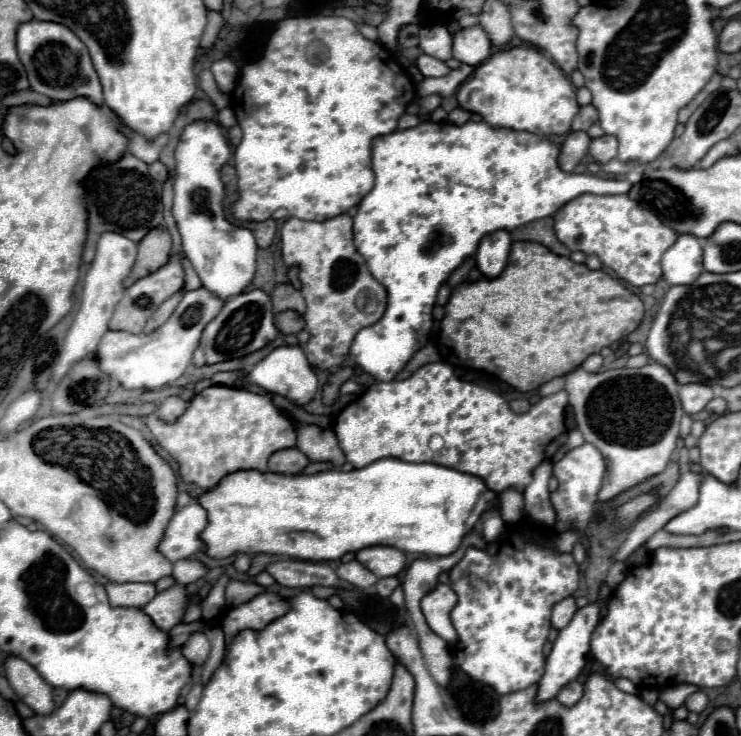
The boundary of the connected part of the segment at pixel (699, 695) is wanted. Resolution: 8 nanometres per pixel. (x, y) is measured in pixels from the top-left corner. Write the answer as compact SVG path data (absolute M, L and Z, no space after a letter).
M698 690L698 692L694 692L694 694L690 694L688 696L688 700L684 702L684 706L690 710L690 712L704 712L704 708L706 708L706 704L708 704L708 696L702 692L702 690Z

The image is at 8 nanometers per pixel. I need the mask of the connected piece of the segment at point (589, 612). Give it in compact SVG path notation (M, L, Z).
M594 602L594 604L588 604L584 608L578 608L574 618L570 620L570 624L560 630L560 634L552 646L552 652L546 660L546 670L544 670L544 676L540 680L540 690L538 690L536 700L544 702L544 700L554 698L562 686L572 682L582 672L582 668L586 664L586 656L590 652L590 636L596 628L598 620L600 620L600 606Z

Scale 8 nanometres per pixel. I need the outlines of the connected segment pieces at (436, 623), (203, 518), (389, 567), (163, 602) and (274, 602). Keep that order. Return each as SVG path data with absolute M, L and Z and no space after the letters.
M438 584L430 594L422 598L422 612L426 616L428 626L450 644L458 642L458 634L450 620L450 612L456 606L456 602L458 596L448 584Z
M192 500L188 506L178 510L170 520L164 540L160 544L160 552L170 562L176 562L200 552L204 548L200 534L206 528L206 524L208 524L206 510L198 504L198 500Z
M370 546L356 554L356 560L372 570L378 578L396 576L406 566L404 552L390 546Z
M176 584L168 590L158 592L158 596L144 606L144 612L160 630L172 630L178 622L182 622L188 604L190 596L186 594L186 586Z
M270 592L258 594L250 602L236 606L236 608L230 608L220 622L224 628L224 634L226 634L226 642L230 642L232 636L244 628L262 630L274 618L284 614L286 608L288 608L286 602L280 600L278 594L270 594Z

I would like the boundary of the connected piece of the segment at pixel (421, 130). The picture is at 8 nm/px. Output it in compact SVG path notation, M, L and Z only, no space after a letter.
M426 120L426 122L418 124L416 128L396 130L392 134L386 134L386 136L380 136L380 138L374 140L374 146L372 146L372 170L376 174L376 182L374 182L374 188L358 204L358 212L354 216L354 244L356 244L356 250L364 256L370 274L374 278L378 278L378 282L382 282L382 286L388 290L388 308L386 308L384 316L376 324L362 328L356 334L356 338L354 338L352 346L350 346L350 358L364 372L374 376L376 380L394 380L396 378L396 374L414 356L414 352L418 352L428 340L428 334L432 330L432 308L434 308L434 302L436 302L438 288L448 280L448 276L466 258L476 254L476 248L478 248L480 240L486 234L492 234L494 230L508 230L510 232L510 230L514 230L514 228L518 228L522 224L528 224L532 220L548 218L548 216L556 214L564 204L568 204L570 200L574 200L576 196L586 194L586 192L590 192L590 194L628 194L630 188L632 188L632 182L628 182L628 180L604 180L604 178L598 178L598 176L592 176L592 174L568 174L568 172L562 172L560 166L558 166L558 154L560 154L558 146L554 142L550 142L548 138L544 138L544 136L536 136L536 134L530 134L530 132L518 132L518 130L510 130L510 128L492 128L486 122L482 122L482 120L468 120L462 126L456 126L456 124L450 124L450 122Z

